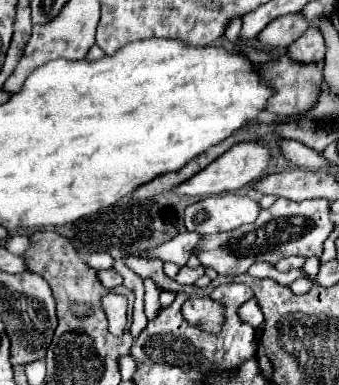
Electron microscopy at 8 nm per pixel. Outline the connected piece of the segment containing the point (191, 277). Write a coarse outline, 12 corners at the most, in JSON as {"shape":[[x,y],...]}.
{"shape":[[205,265],[197,269],[183,267],[175,277],[177,283],[195,283],[205,275]]}

